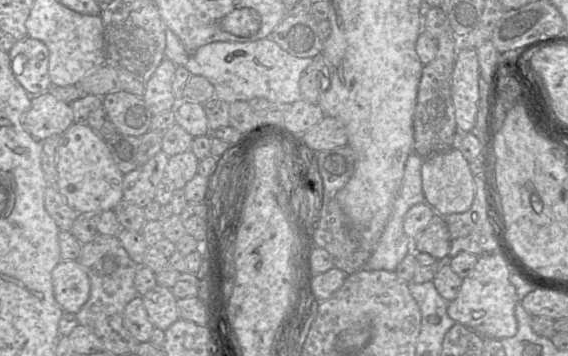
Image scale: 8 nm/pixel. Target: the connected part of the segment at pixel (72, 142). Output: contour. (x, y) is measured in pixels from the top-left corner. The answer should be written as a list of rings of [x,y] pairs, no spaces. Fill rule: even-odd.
[[[73,123],[62,135],[57,147],[55,187],[68,205],[79,214],[93,214],[114,207],[123,199],[124,174],[115,163],[107,142],[87,123]]]

